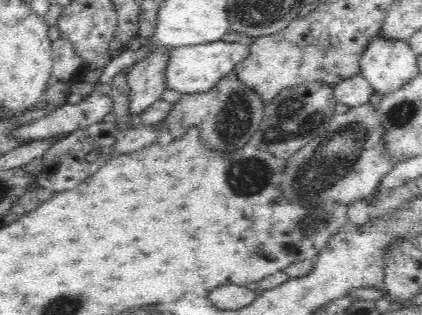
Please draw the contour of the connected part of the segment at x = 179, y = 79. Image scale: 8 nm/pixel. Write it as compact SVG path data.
M218 40L202 45L179 46L168 55L165 67L166 87L177 90L181 94L203 93L211 90L220 79L231 75L235 65L247 58L249 45L245 42L227 42Z

